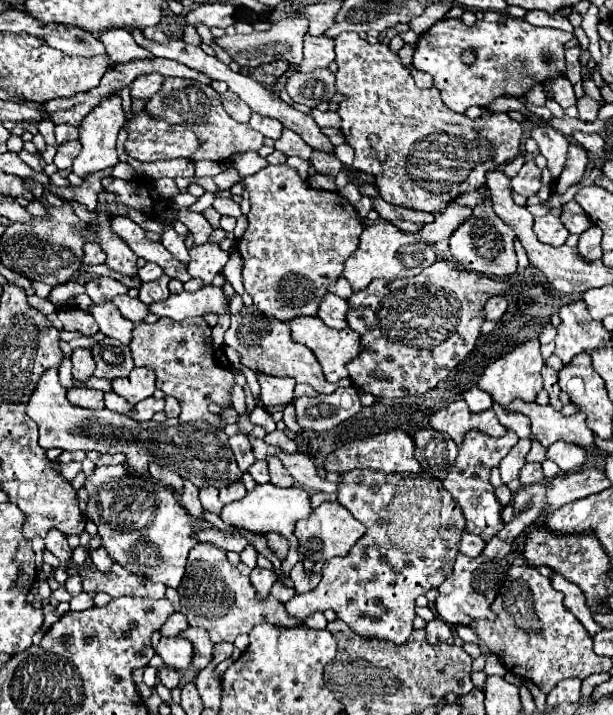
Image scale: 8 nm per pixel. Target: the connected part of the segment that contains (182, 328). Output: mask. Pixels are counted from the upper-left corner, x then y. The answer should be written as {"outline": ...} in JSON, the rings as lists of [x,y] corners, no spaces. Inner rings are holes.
{"outline":[[[204,317],[184,319],[180,323],[170,319],[158,319],[152,325],[140,323],[132,331],[130,351],[134,365],[154,369],[158,377],[156,387],[180,401],[180,421],[204,421],[214,427],[224,427],[220,415],[212,415],[208,405],[218,403],[222,409],[226,409],[230,403],[230,387],[234,383],[234,375],[228,369],[216,365],[210,333],[212,331]]]}

